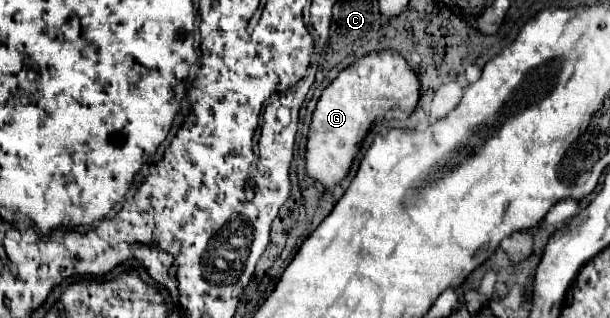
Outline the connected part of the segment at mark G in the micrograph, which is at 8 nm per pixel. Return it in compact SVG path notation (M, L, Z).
M373 52L339 72L339 76L323 90L313 120L307 134L307 152L305 152L305 170L307 176L315 182L321 182L325 188L339 184L359 152L359 146L373 126L375 120L391 118L401 120L411 116L419 100L419 80L415 72L409 70L405 58L397 52Z

